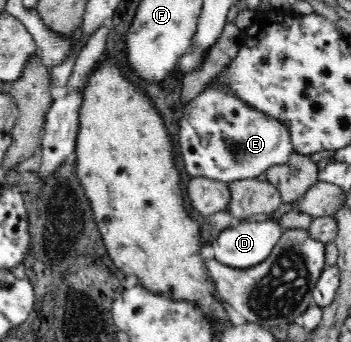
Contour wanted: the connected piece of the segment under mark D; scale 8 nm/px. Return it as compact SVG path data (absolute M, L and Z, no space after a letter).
M271 215L242 221L235 220L232 226L220 230L218 237L212 241L212 248L214 248L215 259L220 263L234 270L246 270L268 258L282 235L283 230L280 228L279 221L273 219Z

